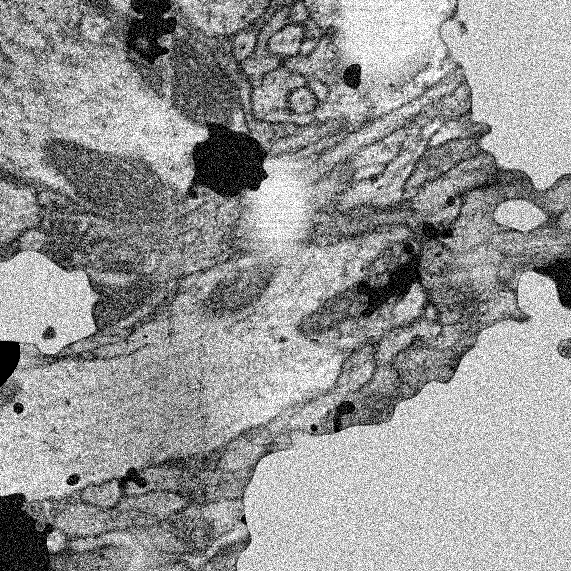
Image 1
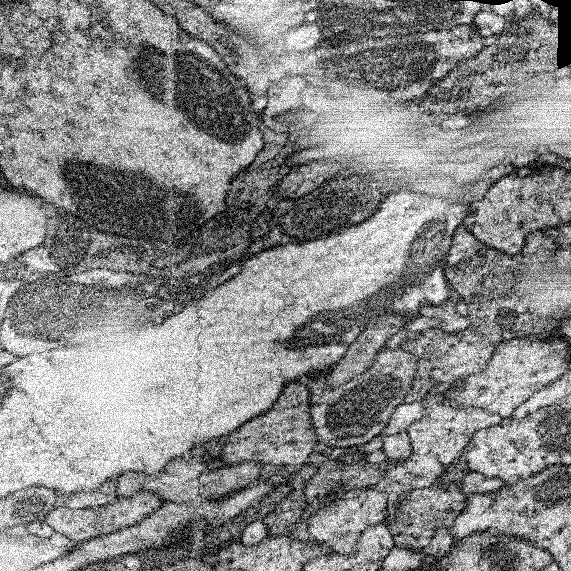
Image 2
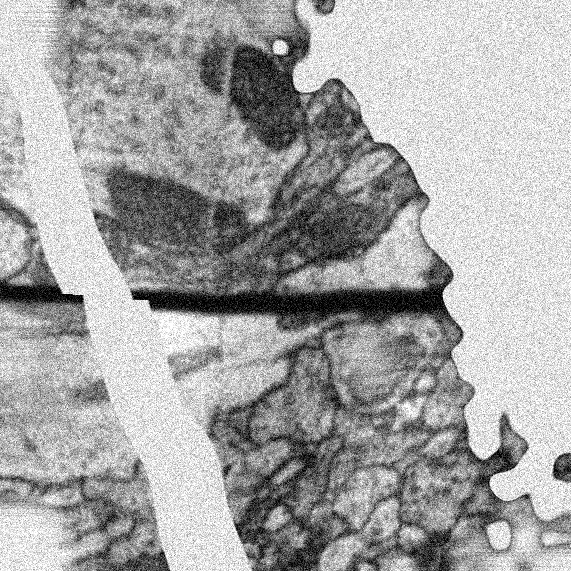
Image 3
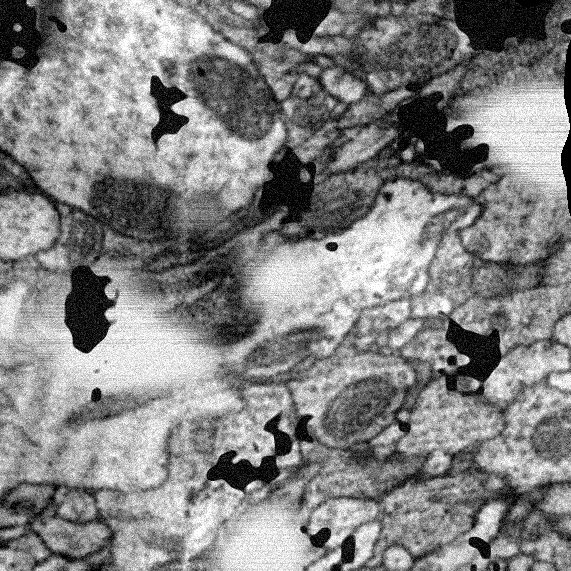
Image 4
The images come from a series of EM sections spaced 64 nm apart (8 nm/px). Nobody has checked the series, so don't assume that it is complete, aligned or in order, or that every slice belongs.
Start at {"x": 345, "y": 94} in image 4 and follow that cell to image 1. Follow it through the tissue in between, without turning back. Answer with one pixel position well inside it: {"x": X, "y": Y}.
{"x": 302, "y": 101}

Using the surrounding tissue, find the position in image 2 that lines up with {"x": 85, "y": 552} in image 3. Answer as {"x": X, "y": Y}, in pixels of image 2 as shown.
{"x": 115, "y": 551}

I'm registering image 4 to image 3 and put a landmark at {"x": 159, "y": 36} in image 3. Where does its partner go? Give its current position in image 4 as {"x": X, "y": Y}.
{"x": 119, "y": 35}

